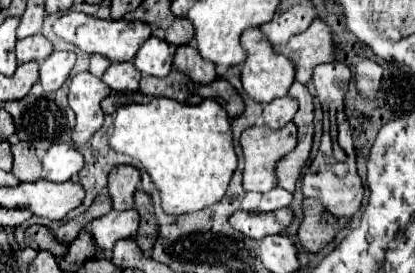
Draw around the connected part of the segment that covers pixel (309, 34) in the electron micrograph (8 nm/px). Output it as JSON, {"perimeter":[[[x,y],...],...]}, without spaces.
{"perimeter":[[[315,19],[307,31],[299,33],[299,37],[293,37],[287,45],[275,47],[275,51],[293,61],[295,81],[303,85],[311,81],[313,69],[317,65],[331,63],[335,59],[331,29],[321,19]]]}

